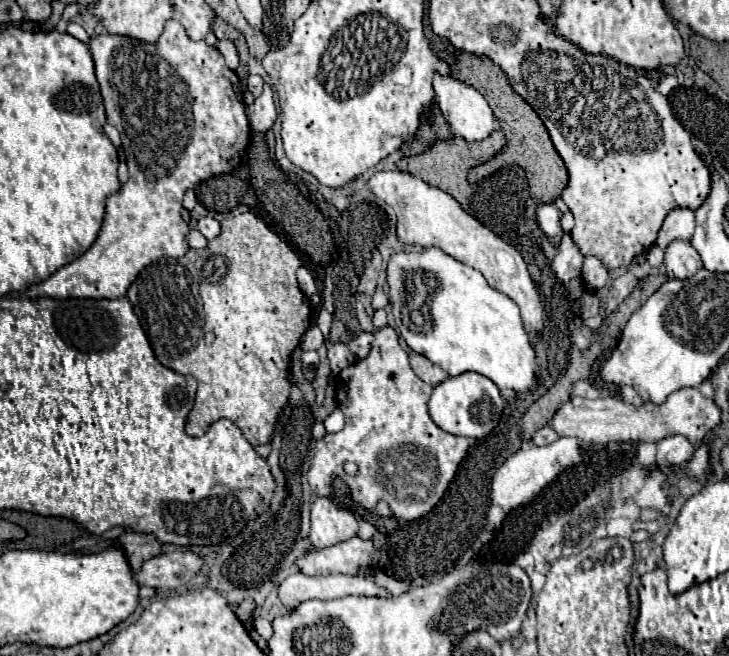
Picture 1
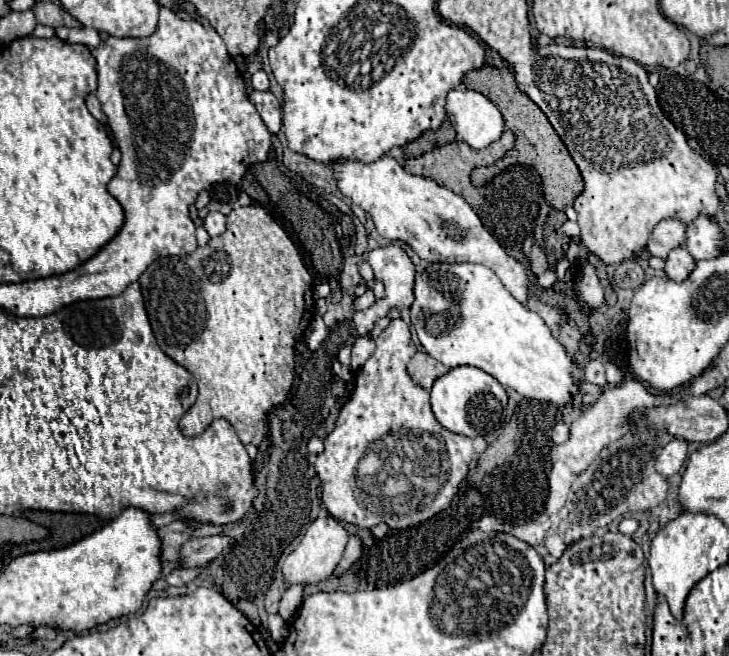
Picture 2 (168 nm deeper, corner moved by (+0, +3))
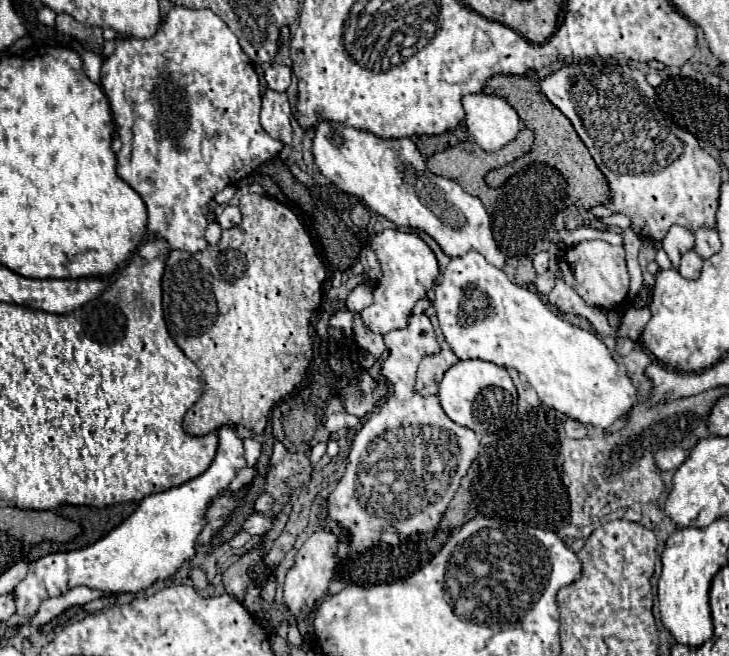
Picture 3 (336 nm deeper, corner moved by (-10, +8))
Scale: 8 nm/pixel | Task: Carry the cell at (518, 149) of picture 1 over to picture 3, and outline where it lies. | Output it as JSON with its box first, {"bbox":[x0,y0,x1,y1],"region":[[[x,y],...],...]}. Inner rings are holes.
{"bbox":[484,74,610,210],"region":[[[528,74],[528,76],[494,76],[494,78],[488,80],[484,92],[492,94],[492,96],[498,96],[498,98],[504,98],[518,112],[522,122],[534,132],[534,138],[536,138],[528,156],[518,158],[512,164],[506,164],[498,170],[488,172],[486,184],[490,188],[502,186],[520,168],[526,168],[526,166],[532,166],[532,164],[540,162],[540,164],[548,164],[550,168],[560,170],[560,174],[568,182],[568,194],[572,198],[576,198],[582,204],[582,208],[588,210],[588,208],[594,208],[598,204],[608,204],[610,202],[610,186],[608,186],[606,176],[598,170],[596,162],[592,160],[592,156],[590,156],[588,148],[584,146],[584,142],[578,138],[578,134],[576,134],[574,126],[570,124],[570,120],[540,92],[540,78],[536,74]]]}

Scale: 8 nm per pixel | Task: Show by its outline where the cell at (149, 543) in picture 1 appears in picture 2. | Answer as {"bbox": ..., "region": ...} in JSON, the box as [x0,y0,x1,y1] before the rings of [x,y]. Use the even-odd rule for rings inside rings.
{"bbox":[158,521,190,563],"region":[[[172,521],[172,523],[158,529],[158,537],[162,541],[160,561],[162,563],[168,563],[168,561],[176,563],[182,543],[190,539],[190,527],[182,521]]]}

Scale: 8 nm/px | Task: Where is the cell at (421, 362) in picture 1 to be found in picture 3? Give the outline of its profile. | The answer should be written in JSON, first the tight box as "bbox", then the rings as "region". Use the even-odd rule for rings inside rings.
{"bbox":[416,350,458,396],"region":[[[442,350],[440,354],[434,356],[426,356],[420,362],[418,368],[418,376],[416,376],[416,392],[420,396],[432,396],[438,392],[438,384],[444,376],[444,372],[456,364],[458,358],[454,356],[452,350]]]}

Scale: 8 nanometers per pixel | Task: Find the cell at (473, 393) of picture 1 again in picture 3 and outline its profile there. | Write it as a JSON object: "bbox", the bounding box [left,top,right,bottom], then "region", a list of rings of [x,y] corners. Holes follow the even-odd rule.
{"bbox":[438,360,516,434],"region":[[[460,360],[456,362],[442,378],[440,390],[438,390],[440,404],[446,412],[446,416],[476,434],[494,434],[500,428],[504,428],[514,416],[516,416],[516,386],[506,372],[506,368],[500,368],[492,362],[484,360]]]}

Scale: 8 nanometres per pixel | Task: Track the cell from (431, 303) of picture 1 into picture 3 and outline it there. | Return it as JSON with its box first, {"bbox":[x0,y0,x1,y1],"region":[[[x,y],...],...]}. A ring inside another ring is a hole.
{"bbox":[434,252,638,428],"region":[[[468,252],[466,256],[450,260],[448,268],[442,274],[442,280],[436,286],[434,306],[446,342],[460,360],[480,358],[504,368],[516,368],[520,374],[526,374],[530,386],[538,392],[538,398],[546,406],[568,414],[582,424],[608,428],[620,416],[628,414],[636,404],[638,388],[628,374],[618,372],[618,364],[614,362],[612,352],[596,334],[576,328],[556,316],[538,298],[538,294],[510,282],[506,274],[494,264],[486,262],[480,252]]]}

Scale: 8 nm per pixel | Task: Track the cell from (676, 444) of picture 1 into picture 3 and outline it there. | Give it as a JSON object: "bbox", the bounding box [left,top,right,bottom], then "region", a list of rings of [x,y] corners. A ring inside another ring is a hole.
{"bbox":[654,448,686,470],"region":[[[664,448],[654,454],[654,462],[660,470],[676,470],[686,458],[686,452],[682,448]]]}

